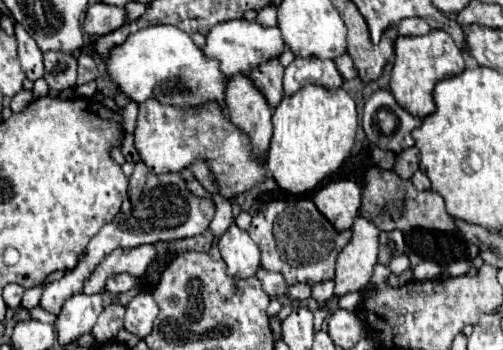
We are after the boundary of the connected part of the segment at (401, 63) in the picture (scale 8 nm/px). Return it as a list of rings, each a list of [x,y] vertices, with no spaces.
[[[430,30],[426,36],[398,36],[394,42],[394,54],[396,62],[392,68],[390,92],[402,108],[418,118],[430,116],[436,108],[432,100],[434,84],[442,78],[464,72],[464,54],[444,30]]]

